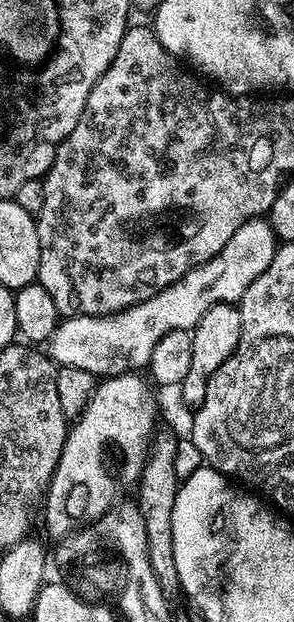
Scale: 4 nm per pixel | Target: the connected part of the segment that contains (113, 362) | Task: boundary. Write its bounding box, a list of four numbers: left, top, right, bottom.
[49,218,277,379]

